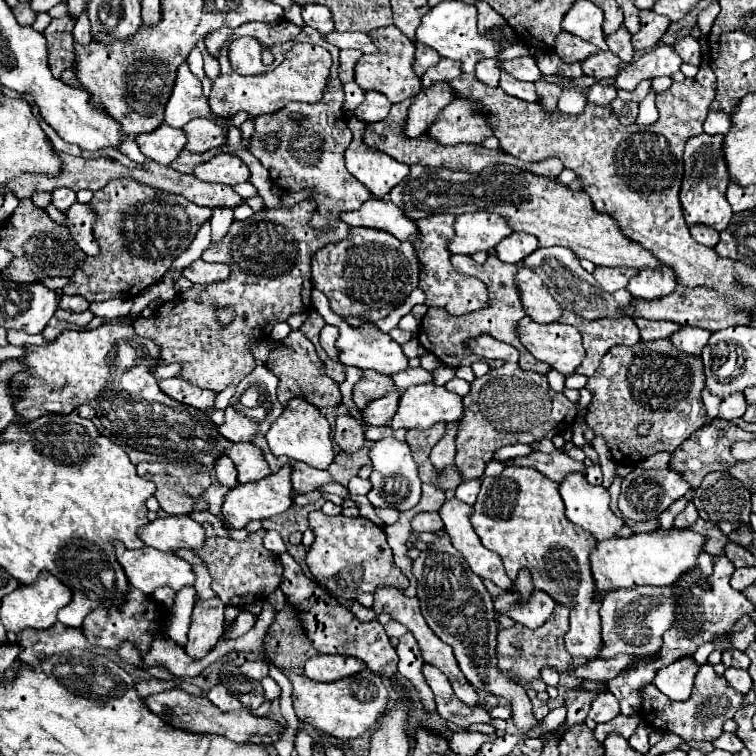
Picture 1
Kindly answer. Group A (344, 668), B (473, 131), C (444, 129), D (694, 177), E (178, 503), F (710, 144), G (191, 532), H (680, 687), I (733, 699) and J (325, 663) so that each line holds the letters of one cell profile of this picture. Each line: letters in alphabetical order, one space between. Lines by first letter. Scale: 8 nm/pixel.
A J
B C
D F
E
G
H
I

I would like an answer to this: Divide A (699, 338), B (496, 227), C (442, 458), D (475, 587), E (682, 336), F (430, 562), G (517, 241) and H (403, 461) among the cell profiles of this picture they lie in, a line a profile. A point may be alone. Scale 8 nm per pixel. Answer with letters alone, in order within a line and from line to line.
A E
B
C
D F
G
H

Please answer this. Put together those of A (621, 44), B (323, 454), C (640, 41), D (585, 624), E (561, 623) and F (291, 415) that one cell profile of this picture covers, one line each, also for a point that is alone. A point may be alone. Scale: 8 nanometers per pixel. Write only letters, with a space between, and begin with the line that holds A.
A
B F
C
D
E

